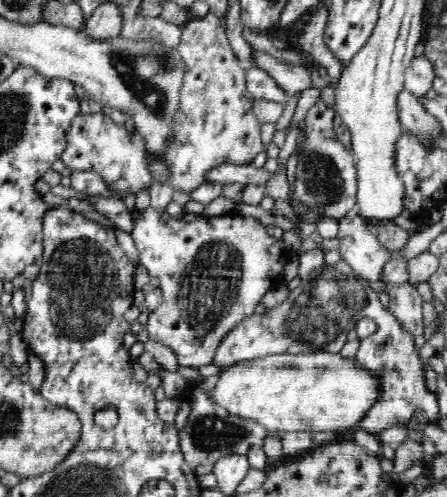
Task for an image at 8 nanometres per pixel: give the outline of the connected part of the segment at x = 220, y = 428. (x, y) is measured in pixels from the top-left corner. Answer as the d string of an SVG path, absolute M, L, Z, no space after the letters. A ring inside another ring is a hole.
M197 384L192 387L194 404L186 425L178 433L184 460L197 476L213 472L213 465L225 455L233 453L246 455L253 445L263 448L268 431L253 419L245 419L229 413L224 407L213 402L206 391L199 388Z

